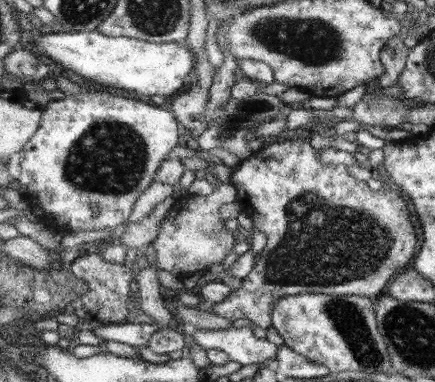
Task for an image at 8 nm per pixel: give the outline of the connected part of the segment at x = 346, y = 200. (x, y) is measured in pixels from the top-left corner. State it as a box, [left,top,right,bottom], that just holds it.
[209,138,419,330]

